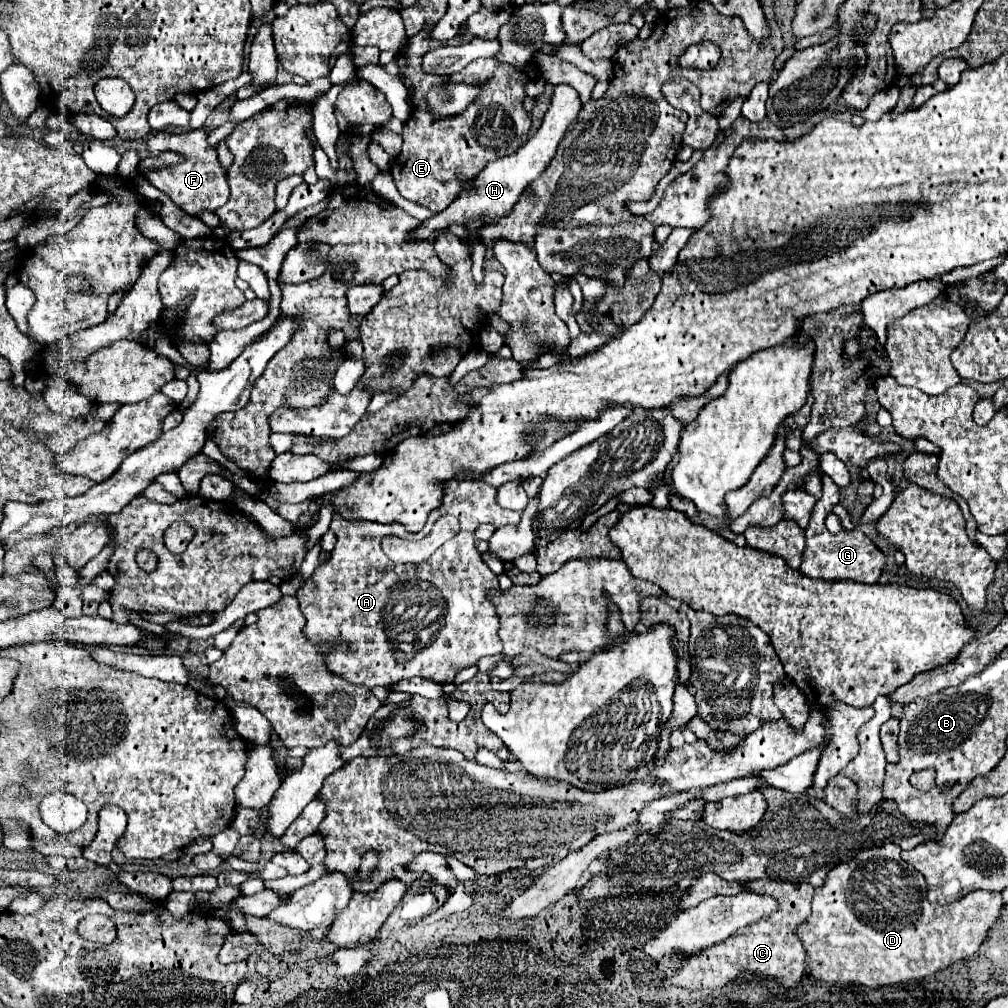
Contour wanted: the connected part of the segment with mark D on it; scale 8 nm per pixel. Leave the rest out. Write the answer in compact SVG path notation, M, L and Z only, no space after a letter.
M884 844L882 848L876 848L876 856L870 856L868 860L848 860L838 864L836 870L828 874L826 884L816 888L812 914L794 932L808 954L808 968L816 980L880 988L906 980L920 980L978 952L988 930L1000 918L1000 910L1004 908L1002 894L976 892L960 902L936 906L926 898L924 876L908 866L900 858L900 852L898 844Z

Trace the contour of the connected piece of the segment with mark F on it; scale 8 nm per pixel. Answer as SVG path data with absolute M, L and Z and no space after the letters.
M206 128L194 130L190 134L180 134L180 136L158 132L146 142L146 148L152 158L156 156L156 150L172 150L182 156L182 162L178 162L178 164L164 166L158 170L142 170L142 174L146 176L146 180L154 188L164 192L176 206L184 208L186 214L196 216L204 208L214 212L216 208L224 206L224 202L228 200L228 180L226 180L224 166L218 160L216 146L208 144L208 130Z

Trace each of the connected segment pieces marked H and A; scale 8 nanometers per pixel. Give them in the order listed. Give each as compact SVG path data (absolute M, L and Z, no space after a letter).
M566 84L554 86L554 98L552 98L550 110L546 112L544 122L542 122L540 130L536 132L536 136L530 138L526 144L522 144L520 150L516 150L512 156L504 156L496 162L490 162L478 176L472 178L472 182L474 182L472 190L458 194L458 198L446 210L442 210L434 218L422 222L422 226L414 230L414 236L428 238L428 234L446 230L448 224L452 224L452 222L462 224L462 222L466 222L466 218L476 218L476 216L484 216L484 220L490 222L492 218L500 218L500 214L506 214L508 210L512 210L512 206L516 204L516 198L520 198L520 192L524 192L524 188L546 170L548 162L556 154L560 140L564 138L564 134L568 130L568 124L580 112L580 106L582 106L580 96L572 86L566 86Z
M452 482L448 486L452 494L444 498L444 506L440 514L452 514L460 520L462 530L428 562L424 564L394 564L382 552L382 536L388 526L380 526L374 522L344 522L340 514L332 516L330 530L336 534L338 542L330 554L330 560L320 564L314 576L298 590L296 598L300 602L300 610L306 616L304 634L314 640L342 640L344 646L334 646L334 652L326 654L328 668L350 682L374 688L384 686L390 688L402 680L410 680L414 676L434 680L438 684L454 682L454 676L468 666L474 666L478 658L502 654L502 642L498 638L500 618L488 594L498 590L498 576L488 568L482 560L482 552L476 548L474 532L480 524L494 526L518 526L522 512L506 510L496 502L496 488L484 482Z

